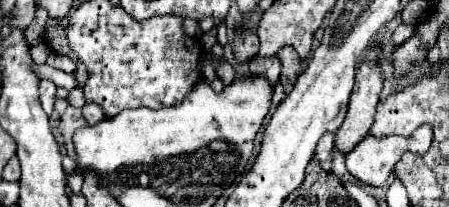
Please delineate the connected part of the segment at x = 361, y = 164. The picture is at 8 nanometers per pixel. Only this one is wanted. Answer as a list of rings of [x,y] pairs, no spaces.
[[[424,124],[419,127],[410,138],[401,138],[401,136],[367,136],[363,138],[355,150],[349,152],[347,156],[347,170],[361,180],[363,184],[371,184],[371,186],[383,186],[387,182],[387,178],[395,172],[395,164],[399,162],[399,158],[403,156],[403,152],[411,151],[418,154],[424,154],[431,146],[433,139],[433,131],[430,125]]]

